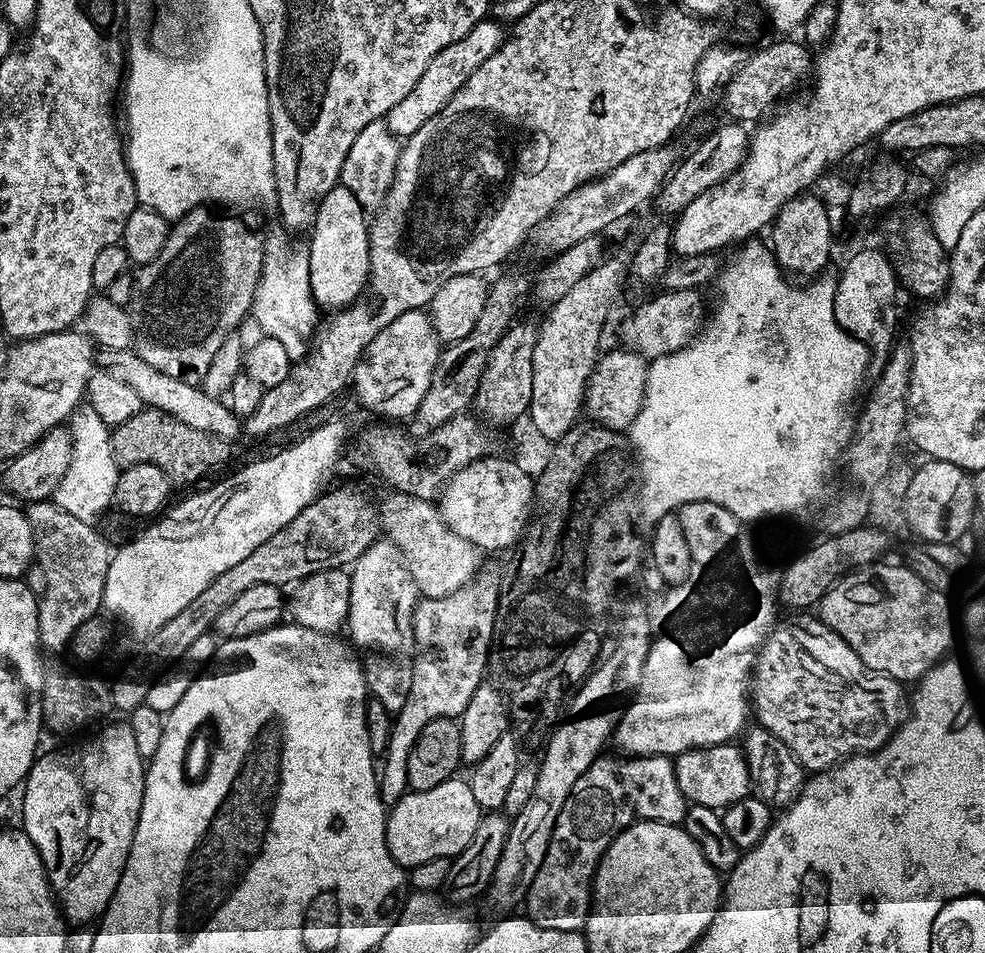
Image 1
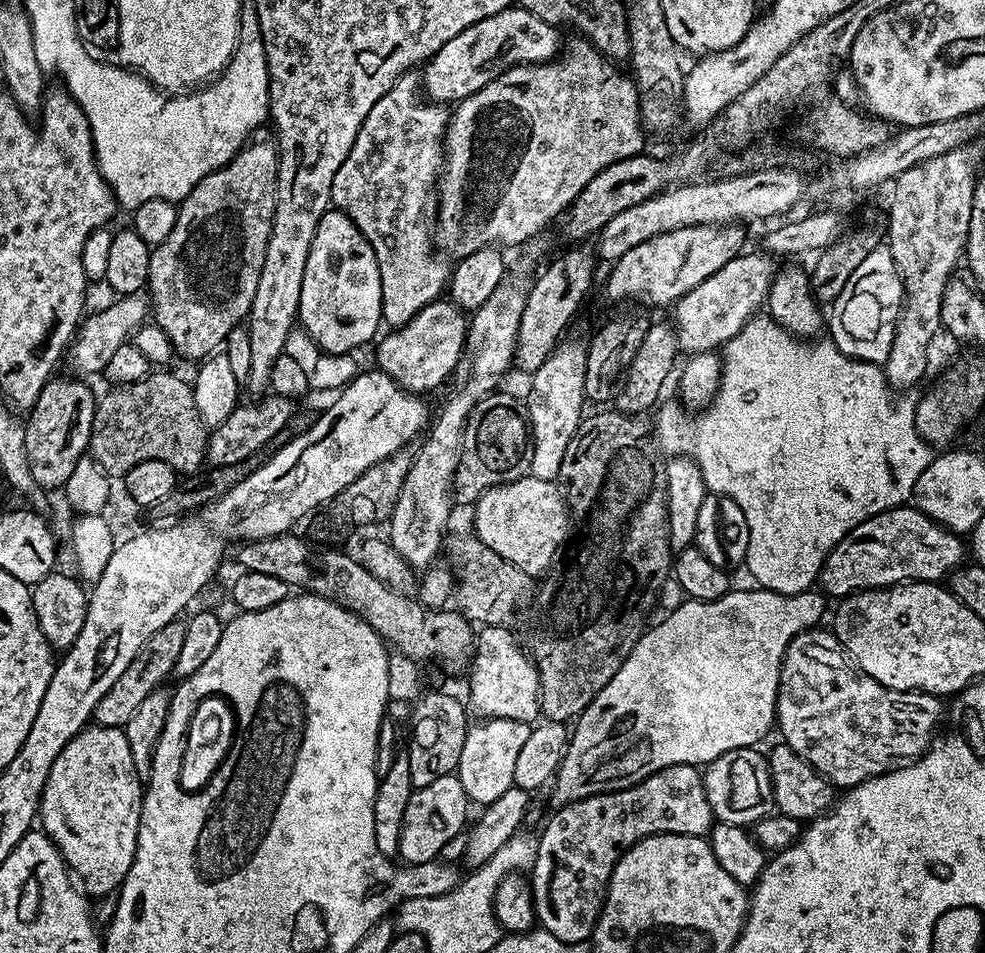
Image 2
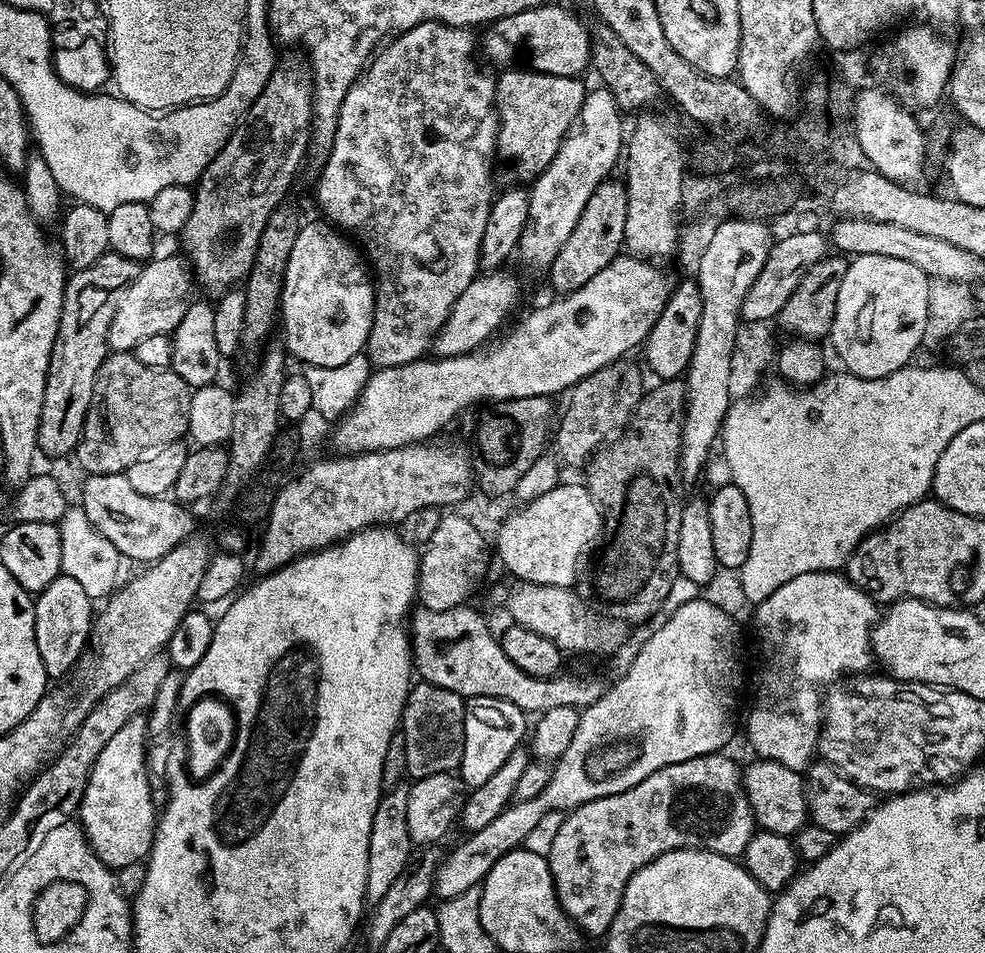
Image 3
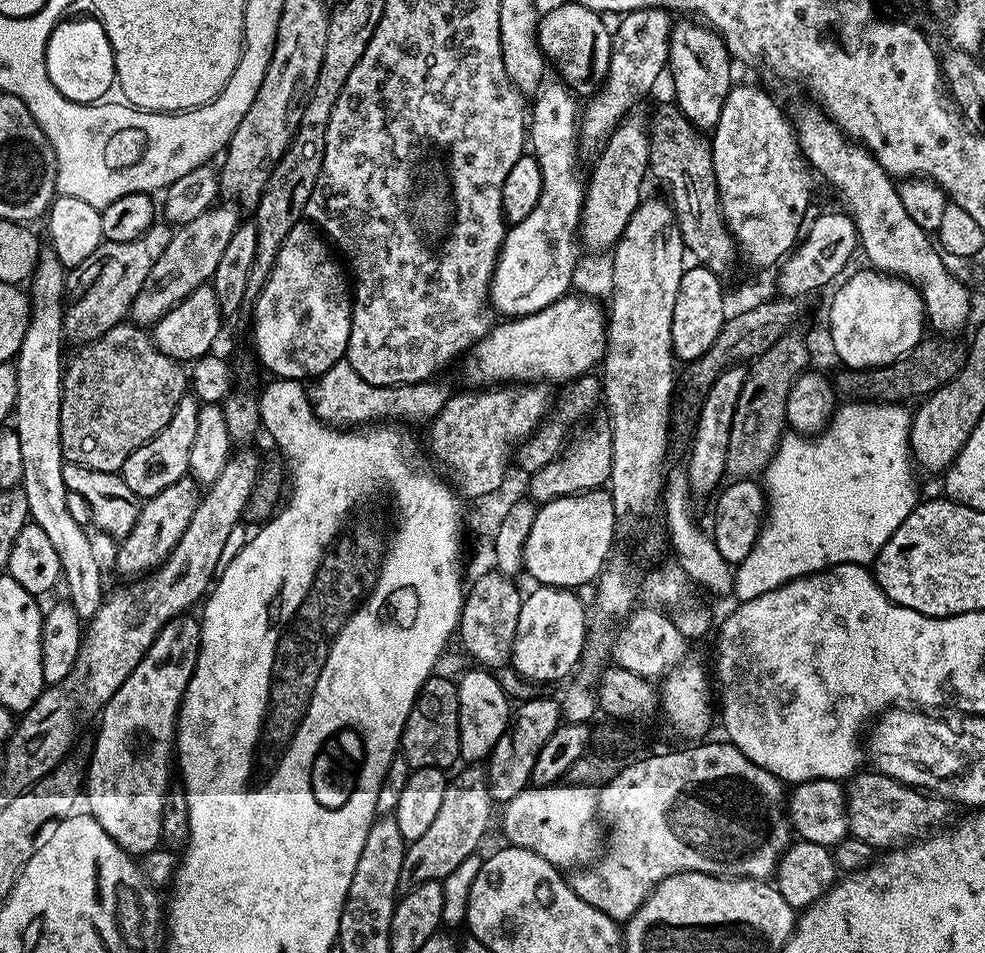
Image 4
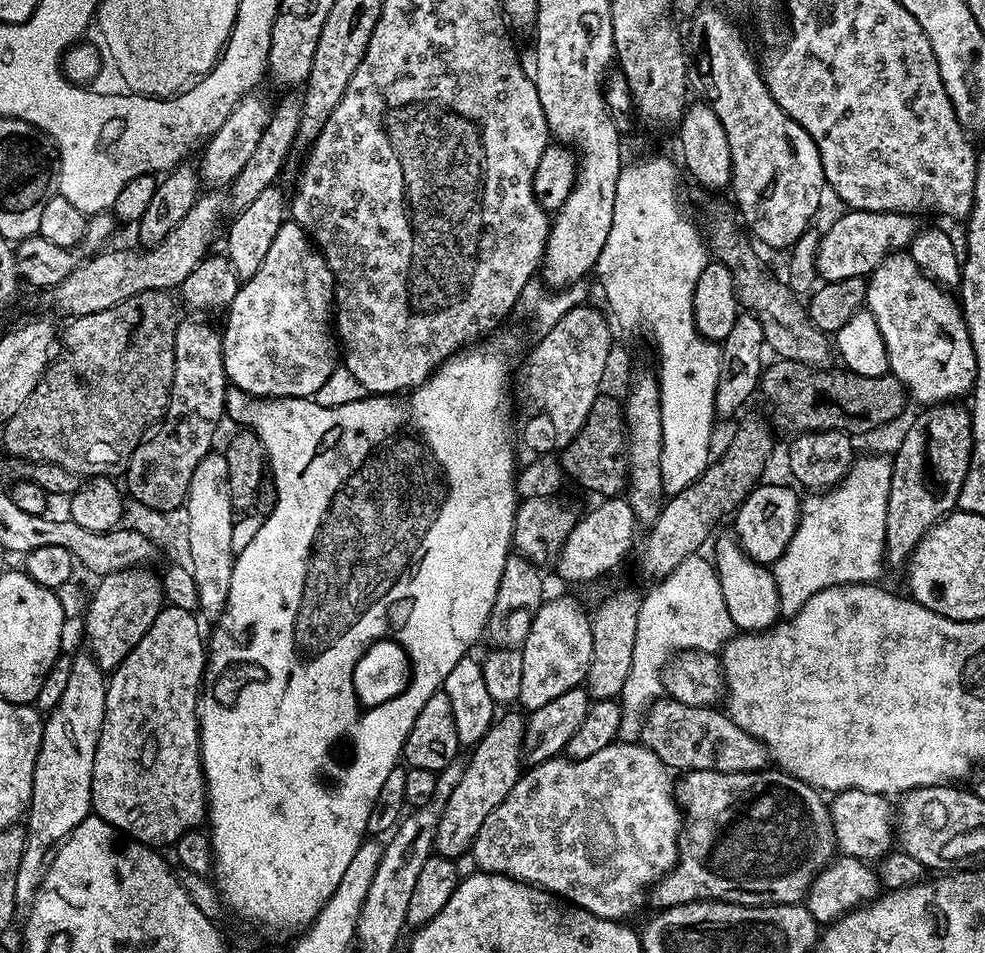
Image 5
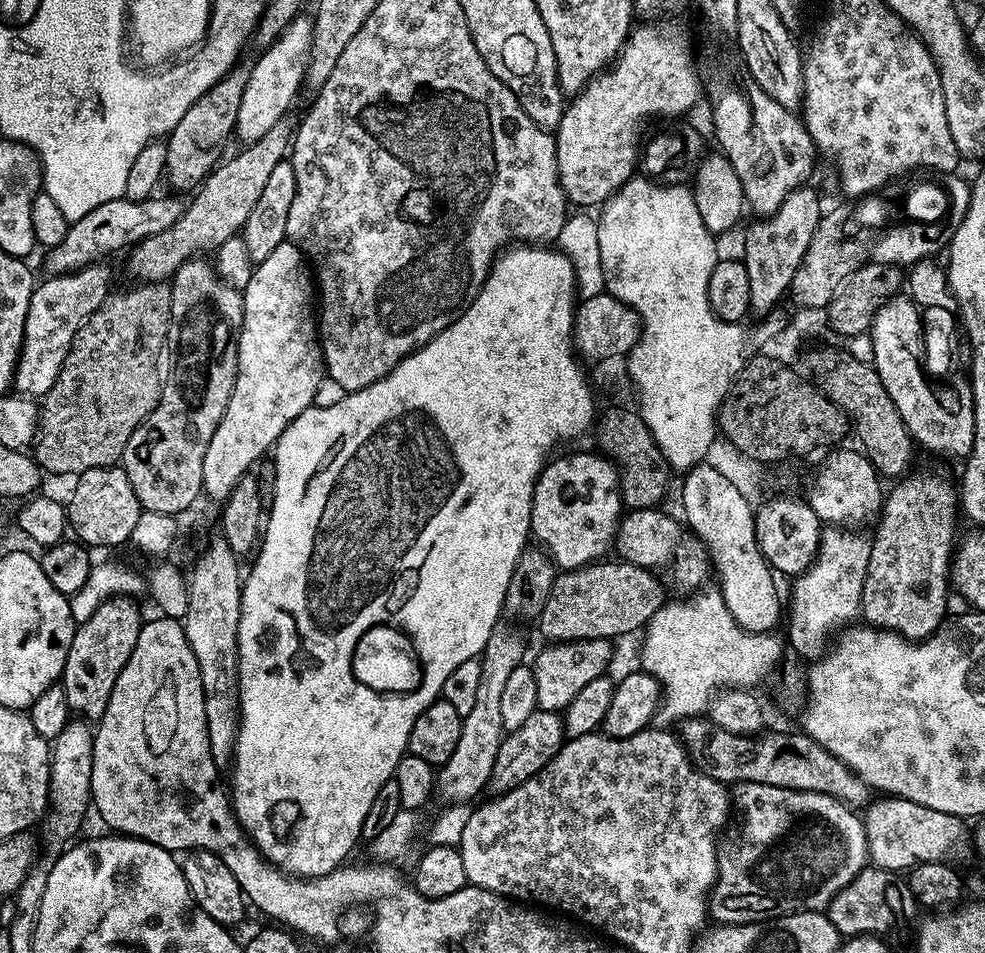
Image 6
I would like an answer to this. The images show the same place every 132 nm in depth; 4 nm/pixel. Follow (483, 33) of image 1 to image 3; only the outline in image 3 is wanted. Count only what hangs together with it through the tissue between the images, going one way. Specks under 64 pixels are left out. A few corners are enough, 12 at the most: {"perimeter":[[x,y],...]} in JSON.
{"perimeter":[[552,2],[483,29],[497,69],[589,71],[592,37]]}

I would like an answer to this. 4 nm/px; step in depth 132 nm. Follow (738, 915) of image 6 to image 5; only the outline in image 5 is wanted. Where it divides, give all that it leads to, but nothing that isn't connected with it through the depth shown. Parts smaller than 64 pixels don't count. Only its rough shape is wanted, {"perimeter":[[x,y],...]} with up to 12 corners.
{"perimeter":[[779,770],[683,773],[659,909],[799,904],[838,852]]}

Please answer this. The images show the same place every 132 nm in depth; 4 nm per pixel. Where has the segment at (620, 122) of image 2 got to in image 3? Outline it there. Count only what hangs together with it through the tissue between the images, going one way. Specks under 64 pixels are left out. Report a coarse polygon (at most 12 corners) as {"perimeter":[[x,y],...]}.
{"perimeter":[[504,70],[496,154],[524,182],[550,166],[583,79]]}

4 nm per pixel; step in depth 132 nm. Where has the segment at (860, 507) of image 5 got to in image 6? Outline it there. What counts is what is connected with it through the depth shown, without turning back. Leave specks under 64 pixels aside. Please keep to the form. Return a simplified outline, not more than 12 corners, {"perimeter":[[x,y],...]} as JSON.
{"perimeter":[[820,533],[791,581],[786,644],[805,661],[861,615],[867,535]]}

